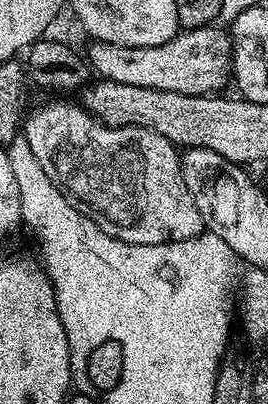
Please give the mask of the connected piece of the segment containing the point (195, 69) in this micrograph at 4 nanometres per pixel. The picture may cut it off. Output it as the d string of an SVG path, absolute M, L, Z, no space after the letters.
M209 25L206 27L190 27L181 30L170 41L166 41L162 45L154 45L153 47L119 47L113 43L101 43L99 41L89 42L88 53L86 51L86 60L88 66L101 79L109 79L110 81L119 81L122 85L142 85L142 89L166 89L170 93L186 93L187 95L214 95L223 92L223 87L229 86L232 79L232 36L227 30L219 31L219 26Z

